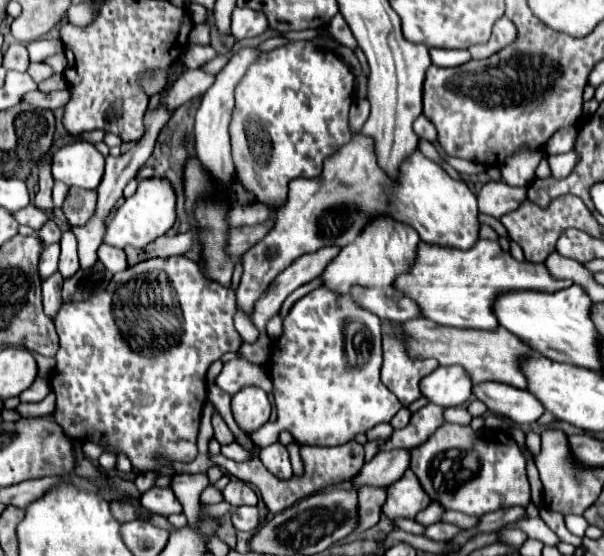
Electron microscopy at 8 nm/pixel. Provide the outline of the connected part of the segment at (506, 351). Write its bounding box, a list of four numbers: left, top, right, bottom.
[398,318,532,388]

